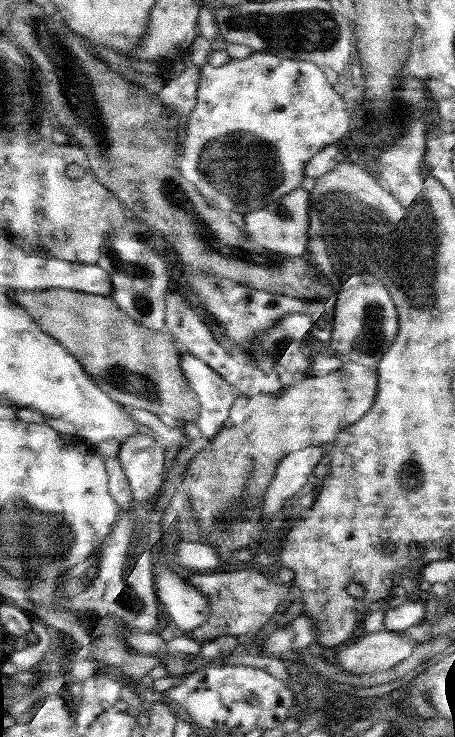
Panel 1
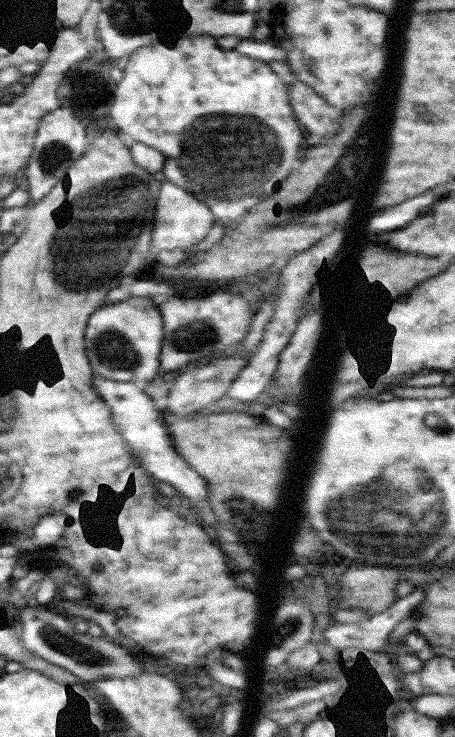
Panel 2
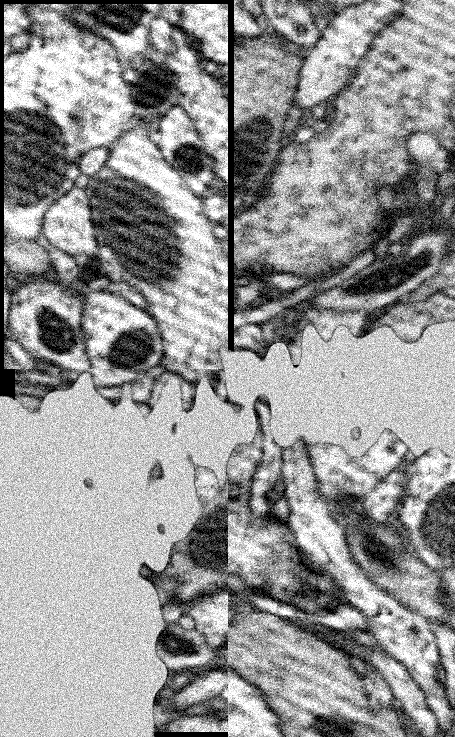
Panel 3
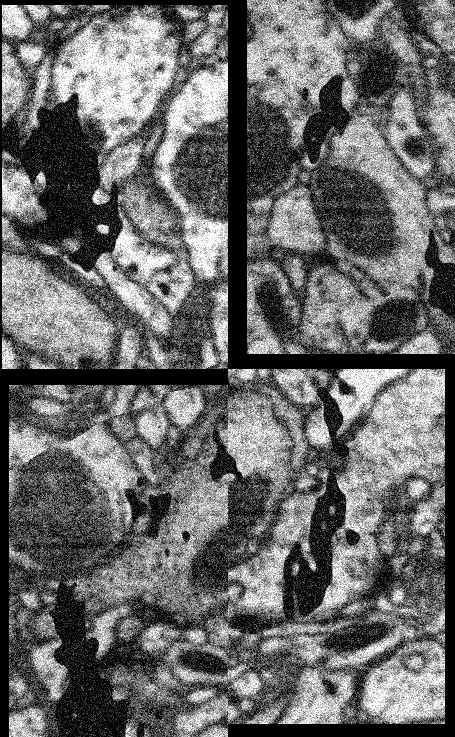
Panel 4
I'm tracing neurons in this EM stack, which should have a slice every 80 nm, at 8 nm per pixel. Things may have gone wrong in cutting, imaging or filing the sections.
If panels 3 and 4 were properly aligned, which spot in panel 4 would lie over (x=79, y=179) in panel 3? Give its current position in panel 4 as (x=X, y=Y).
(x=305, y=169)

